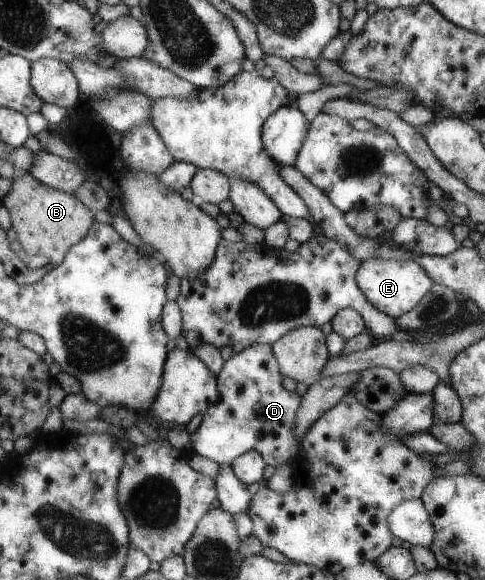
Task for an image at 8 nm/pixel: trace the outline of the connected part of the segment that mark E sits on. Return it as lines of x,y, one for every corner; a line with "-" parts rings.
381,258
365,260
356,272
356,283
371,304
394,319
399,319
403,314
408,314
408,311
415,310
436,285
426,269
415,260

